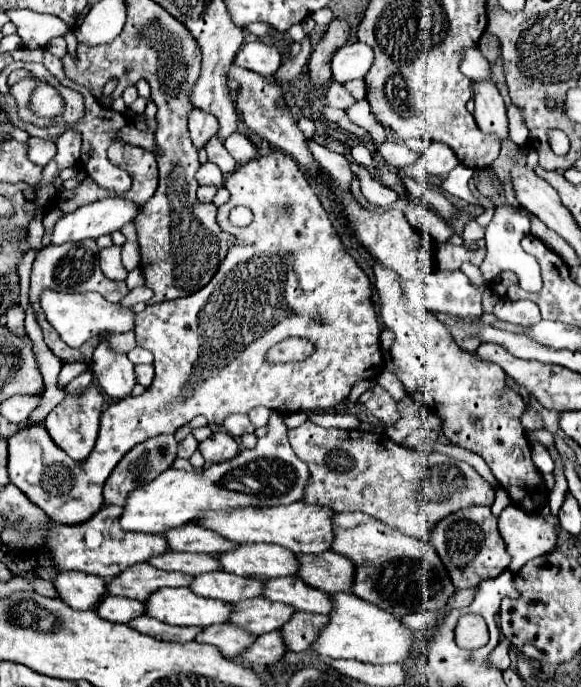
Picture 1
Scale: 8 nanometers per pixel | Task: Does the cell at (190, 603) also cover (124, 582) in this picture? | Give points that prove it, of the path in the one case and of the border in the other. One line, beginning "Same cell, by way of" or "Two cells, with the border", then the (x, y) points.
Two cells, with the border (144, 602), (148, 599), (148, 596), (151, 593), (157, 591), (157, 589), (162, 589), (163, 587), (177, 588), (189, 586)

